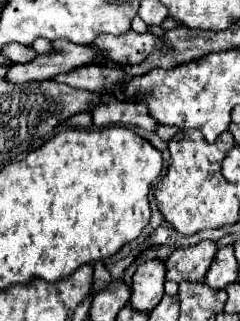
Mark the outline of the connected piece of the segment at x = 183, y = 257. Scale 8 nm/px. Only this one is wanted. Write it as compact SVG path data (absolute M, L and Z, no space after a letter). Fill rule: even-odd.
M202 240L188 248L176 248L166 260L166 280L202 282L216 252L218 248L210 240Z

